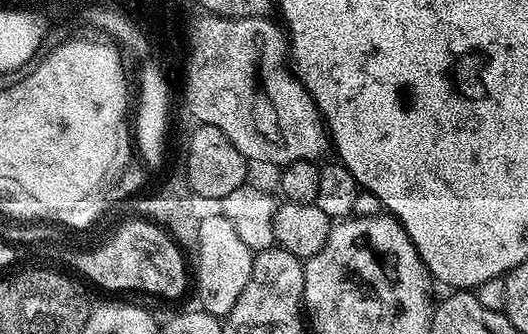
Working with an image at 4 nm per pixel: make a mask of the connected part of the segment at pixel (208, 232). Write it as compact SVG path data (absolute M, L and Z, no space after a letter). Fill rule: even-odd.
M220 213L206 214L199 225L199 241L195 248L197 254L197 275L195 271L195 287L201 298L200 306L210 315L224 317L239 301L243 287L251 277L251 265L254 252L247 245L243 245L239 233L231 226L231 221Z

